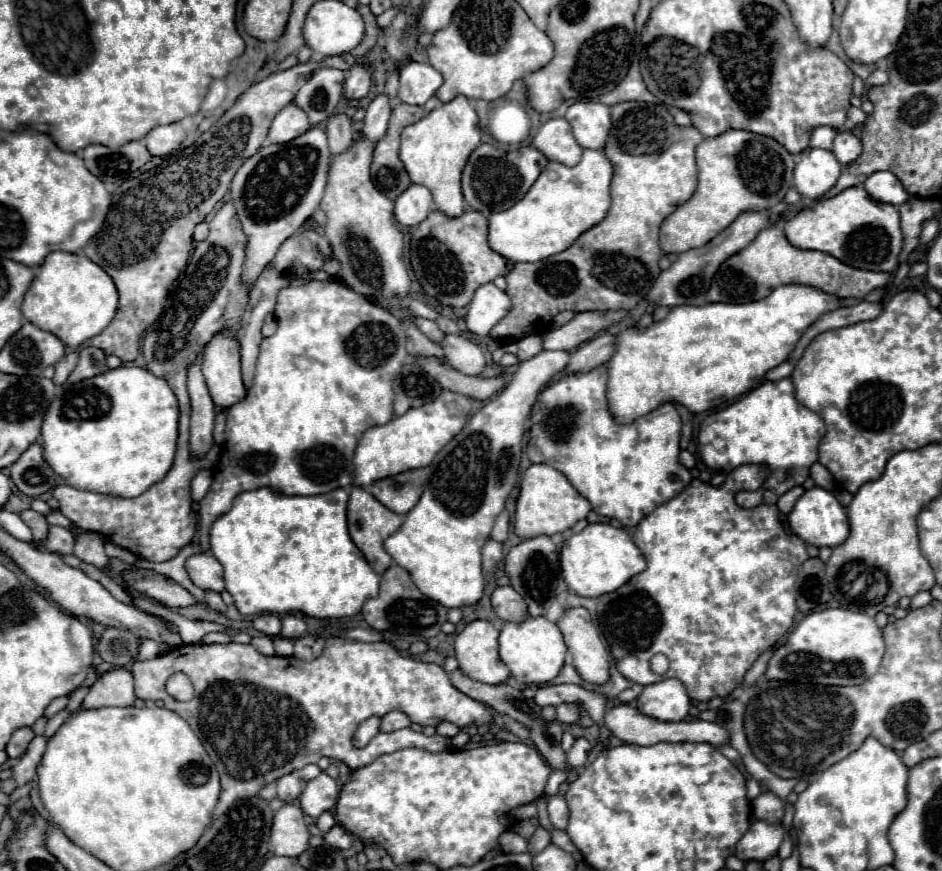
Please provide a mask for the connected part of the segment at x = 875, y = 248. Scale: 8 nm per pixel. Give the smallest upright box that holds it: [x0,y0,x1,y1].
[783,185,903,273]

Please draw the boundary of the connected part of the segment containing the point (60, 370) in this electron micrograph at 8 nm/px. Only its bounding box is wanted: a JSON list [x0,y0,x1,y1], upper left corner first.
[53,353,77,385]

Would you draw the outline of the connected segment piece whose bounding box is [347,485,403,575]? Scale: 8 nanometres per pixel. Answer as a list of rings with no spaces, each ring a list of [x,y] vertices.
[[[351,487],[349,493],[349,505],[347,505],[347,525],[349,525],[349,535],[353,539],[353,543],[361,549],[361,553],[365,555],[365,559],[369,561],[369,565],[375,569],[375,573],[385,573],[387,567],[391,565],[391,555],[383,549],[383,541],[393,535],[403,523],[403,517],[393,513],[391,509],[387,509],[385,505],[381,505],[367,489],[363,487]]]

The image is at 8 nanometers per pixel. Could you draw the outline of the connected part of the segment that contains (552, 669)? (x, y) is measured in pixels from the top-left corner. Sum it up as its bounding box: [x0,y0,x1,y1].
[499,617,565,685]

